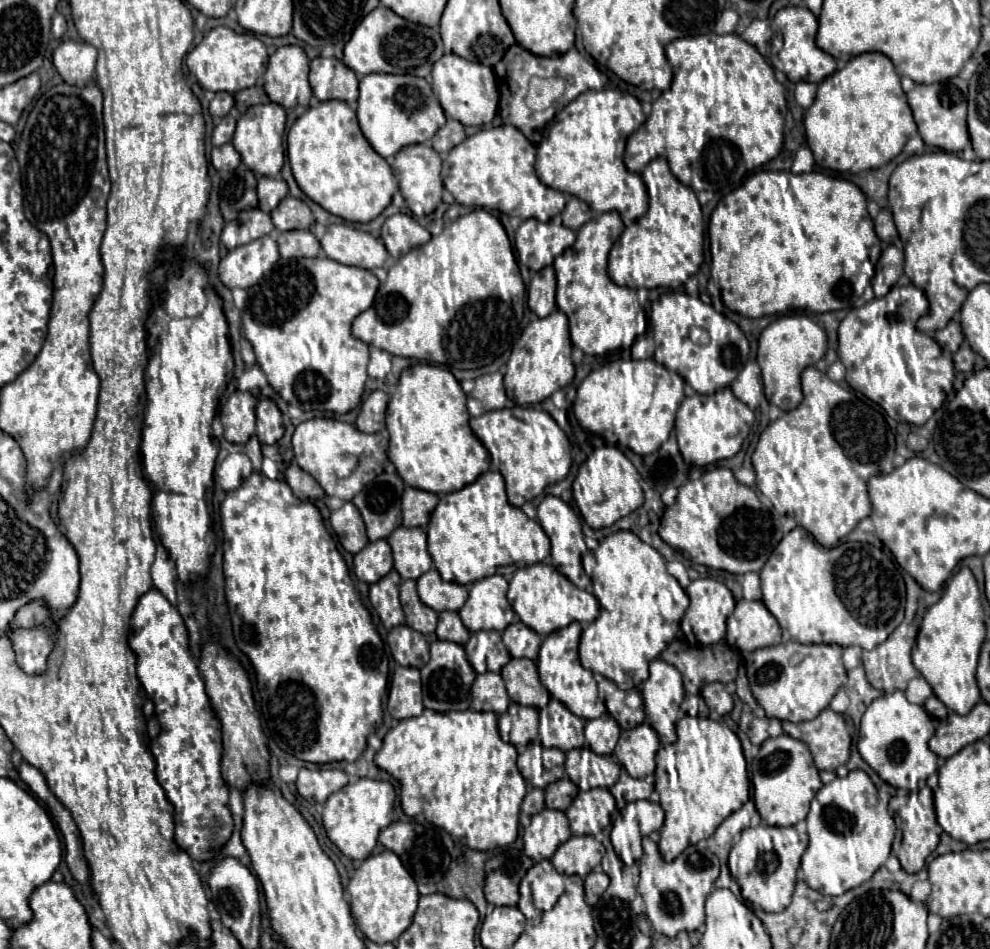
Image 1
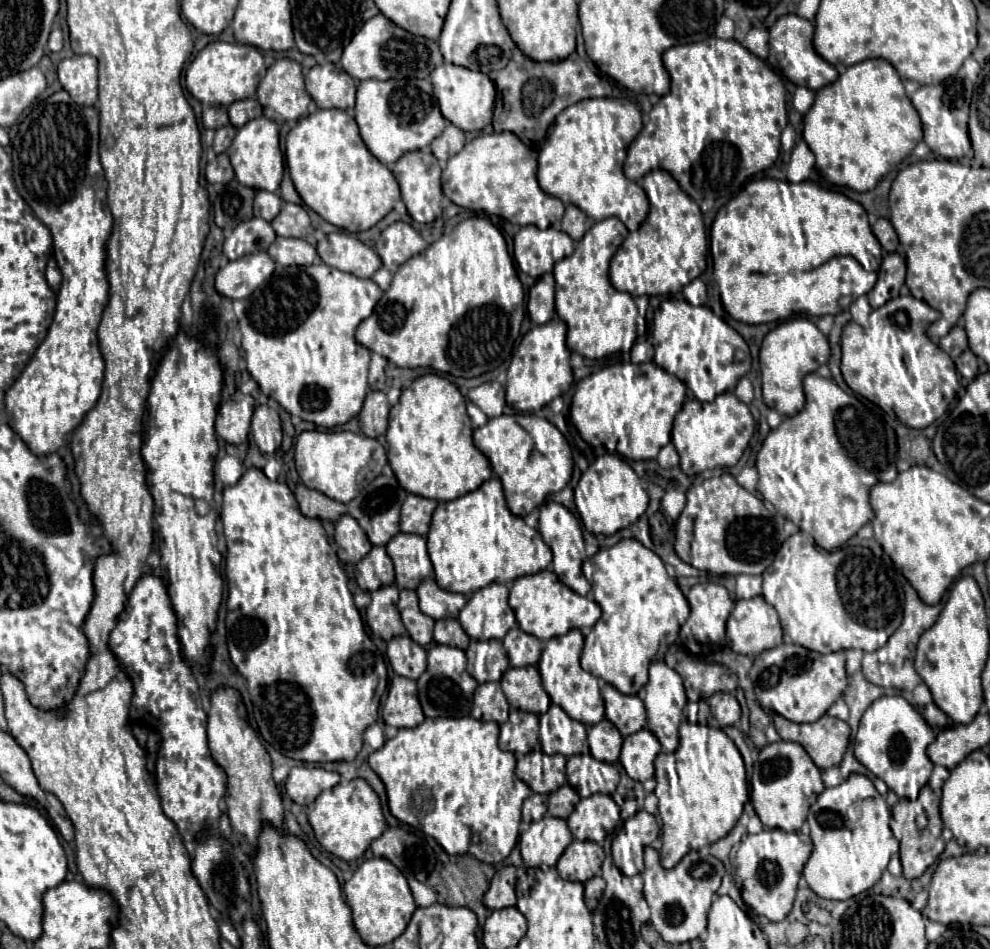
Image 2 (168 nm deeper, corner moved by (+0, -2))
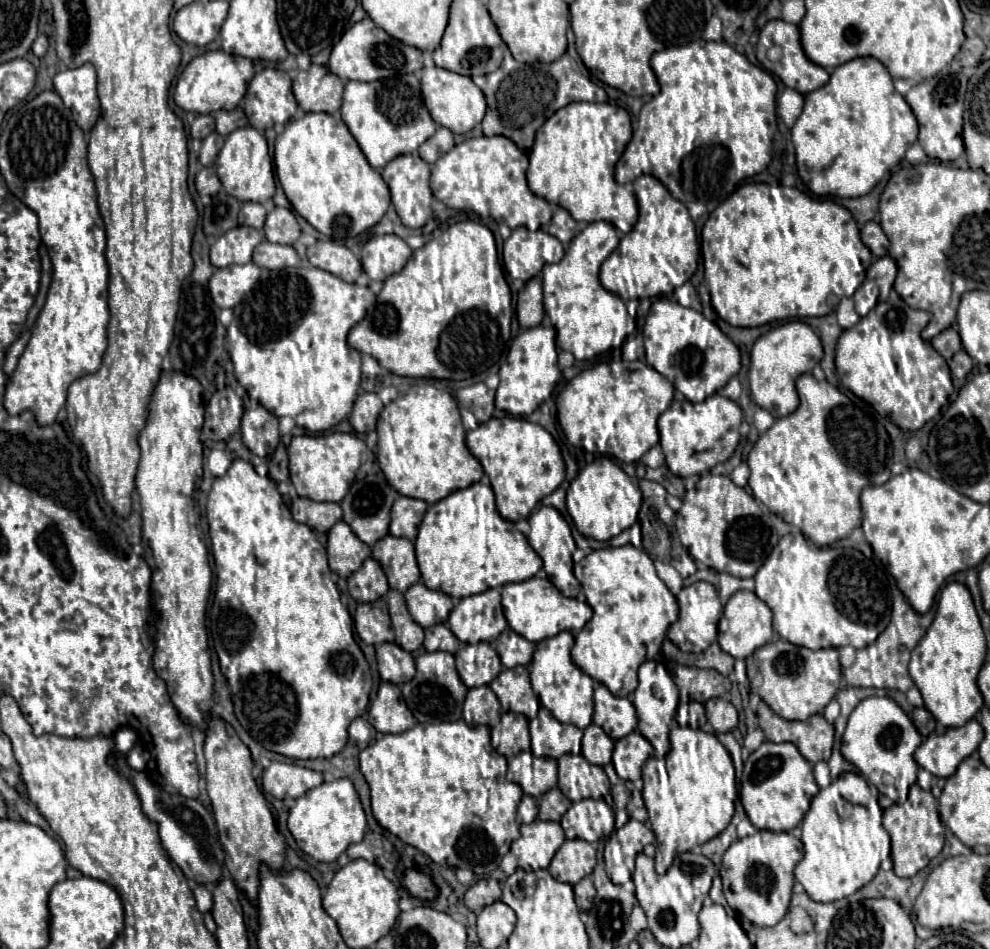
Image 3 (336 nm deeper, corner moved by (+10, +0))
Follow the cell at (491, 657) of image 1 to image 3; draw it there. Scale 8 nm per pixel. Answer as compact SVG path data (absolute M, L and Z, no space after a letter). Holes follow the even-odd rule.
M489 642L463 644L455 654L457 672L467 688L485 686L501 672L501 660Z

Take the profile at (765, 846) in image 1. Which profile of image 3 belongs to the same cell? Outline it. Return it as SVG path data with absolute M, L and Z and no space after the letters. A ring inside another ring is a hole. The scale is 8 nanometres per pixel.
M759 830L753 836L735 840L725 856L723 856L723 894L733 910L737 910L741 916L749 918L757 926L775 926L787 912L789 900L791 900L791 888L793 888L793 868L803 858L803 844L799 838L787 832L771 832L771 830Z

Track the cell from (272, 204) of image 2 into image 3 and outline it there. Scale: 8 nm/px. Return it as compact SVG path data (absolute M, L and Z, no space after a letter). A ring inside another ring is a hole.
M249 202L249 204L243 204L243 206L241 206L239 224L241 224L241 226L253 226L253 228L261 230L263 224L265 224L265 216L267 216L267 210L263 208L263 204Z

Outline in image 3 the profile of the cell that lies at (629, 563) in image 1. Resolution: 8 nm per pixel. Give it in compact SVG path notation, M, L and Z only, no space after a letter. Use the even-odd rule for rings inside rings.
M631 544L619 548L593 550L582 561L574 564L573 573L587 596L589 606L593 608L593 618L577 634L575 646L571 650L571 658L595 682L605 684L609 692L613 692L615 696L627 696L637 688L637 668L648 659L647 650L654 650L654 658L656 658L669 626L678 620L677 600L663 584L663 580L657 576L653 560L643 550L637 550Z

